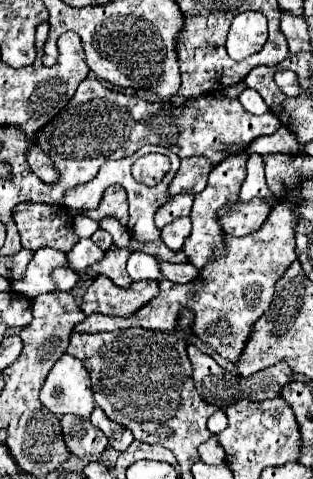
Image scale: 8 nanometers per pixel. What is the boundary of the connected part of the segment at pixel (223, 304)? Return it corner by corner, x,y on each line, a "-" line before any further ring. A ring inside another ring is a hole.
277,204
271,210
261,230
243,238
225,236
227,252
219,254
219,258
211,258
211,262
207,262
207,266
199,272
199,276
193,282
175,284
169,280
161,280
159,296
153,298
147,306
143,306
139,312
131,314
129,318
91,314
85,318
85,322
75,326
75,332
93,334
93,332
125,330
131,326
173,332
179,320
179,310
191,308
191,312
195,314
191,328
193,334
201,338
205,344
209,344
213,350
217,350
219,356
235,364
239,360
239,354
243,352
243,346
247,344
251,326
255,324
257,316
265,314
265,310
269,310
271,306
275,282
285,274
287,266
291,266
291,262
295,262
297,258
295,234
291,234
291,230
295,232
295,208
291,204
287,206

